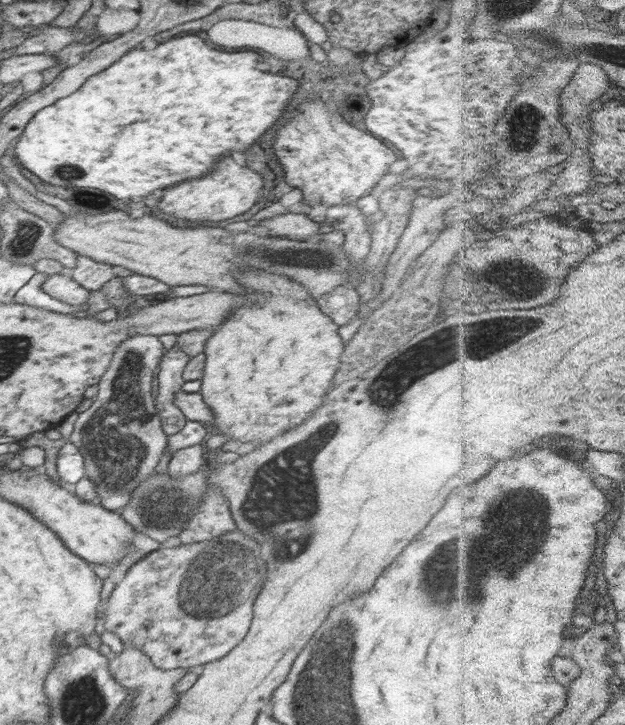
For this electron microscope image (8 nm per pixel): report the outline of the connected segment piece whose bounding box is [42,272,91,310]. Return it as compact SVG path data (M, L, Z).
M60 273L56 275L47 275L47 279L43 282L42 288L46 294L61 300L64 304L77 307L79 309L88 308L88 298L91 291L80 286L68 273Z

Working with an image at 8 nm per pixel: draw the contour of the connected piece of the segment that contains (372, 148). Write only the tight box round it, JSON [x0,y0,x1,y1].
[273,100,396,206]

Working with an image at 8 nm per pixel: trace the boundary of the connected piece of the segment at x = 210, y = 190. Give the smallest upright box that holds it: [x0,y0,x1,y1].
[160,156,265,224]

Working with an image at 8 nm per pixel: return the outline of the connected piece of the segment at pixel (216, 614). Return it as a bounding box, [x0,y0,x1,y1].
[104,529,265,670]

